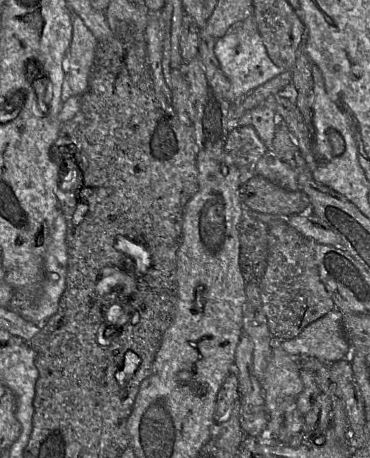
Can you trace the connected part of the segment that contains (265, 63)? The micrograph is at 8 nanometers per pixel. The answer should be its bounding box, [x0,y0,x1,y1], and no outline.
[214,16,284,103]

